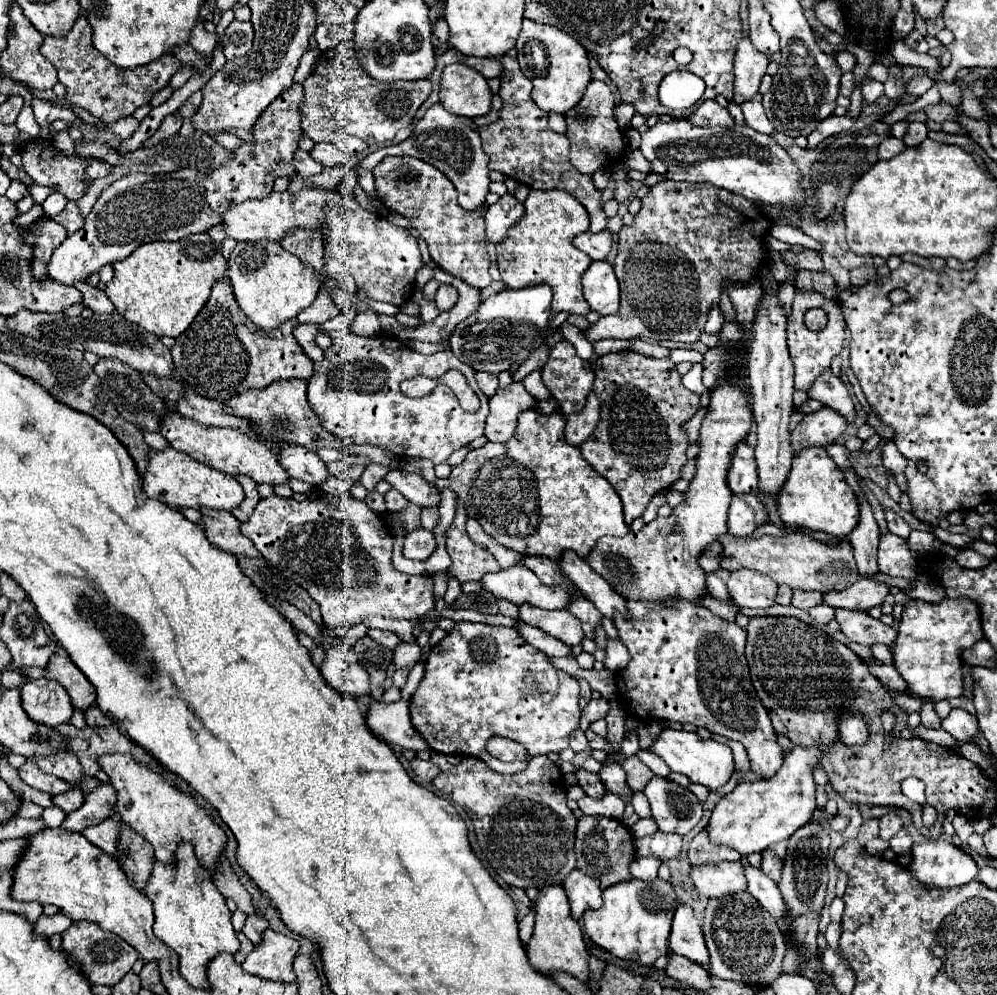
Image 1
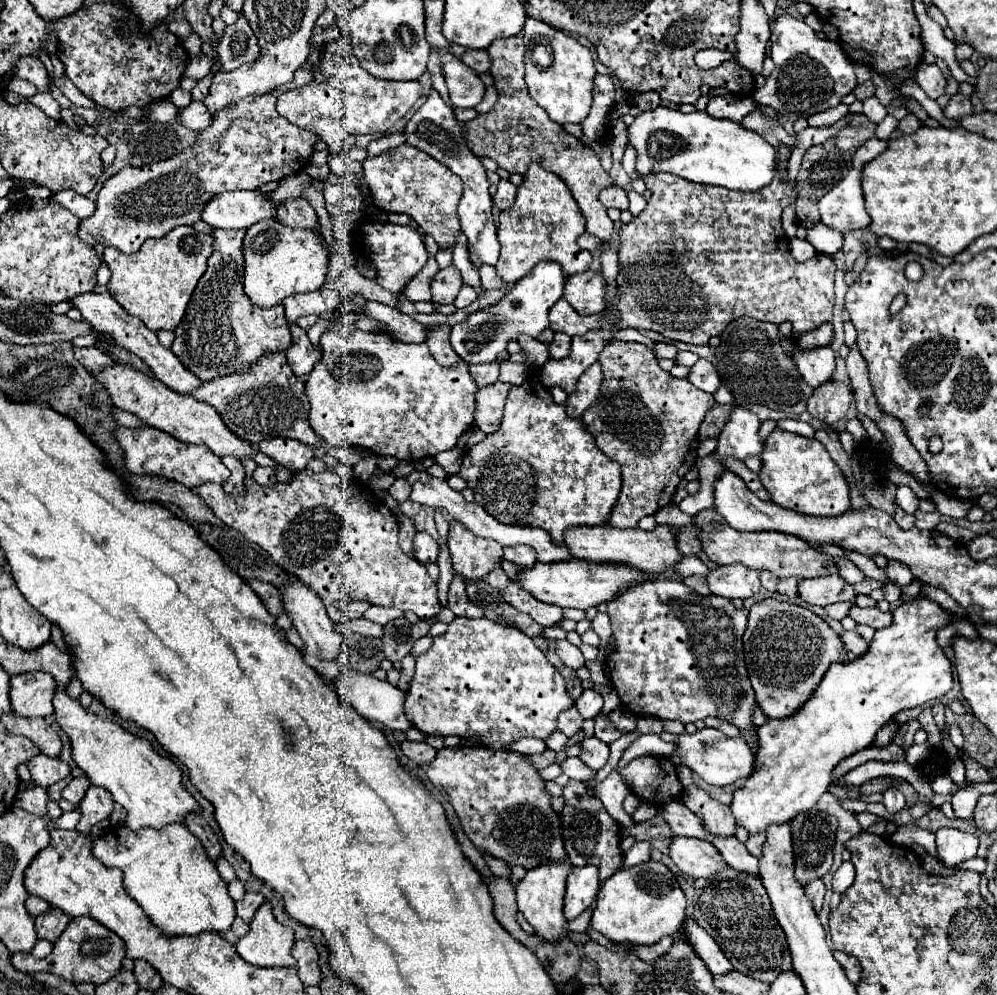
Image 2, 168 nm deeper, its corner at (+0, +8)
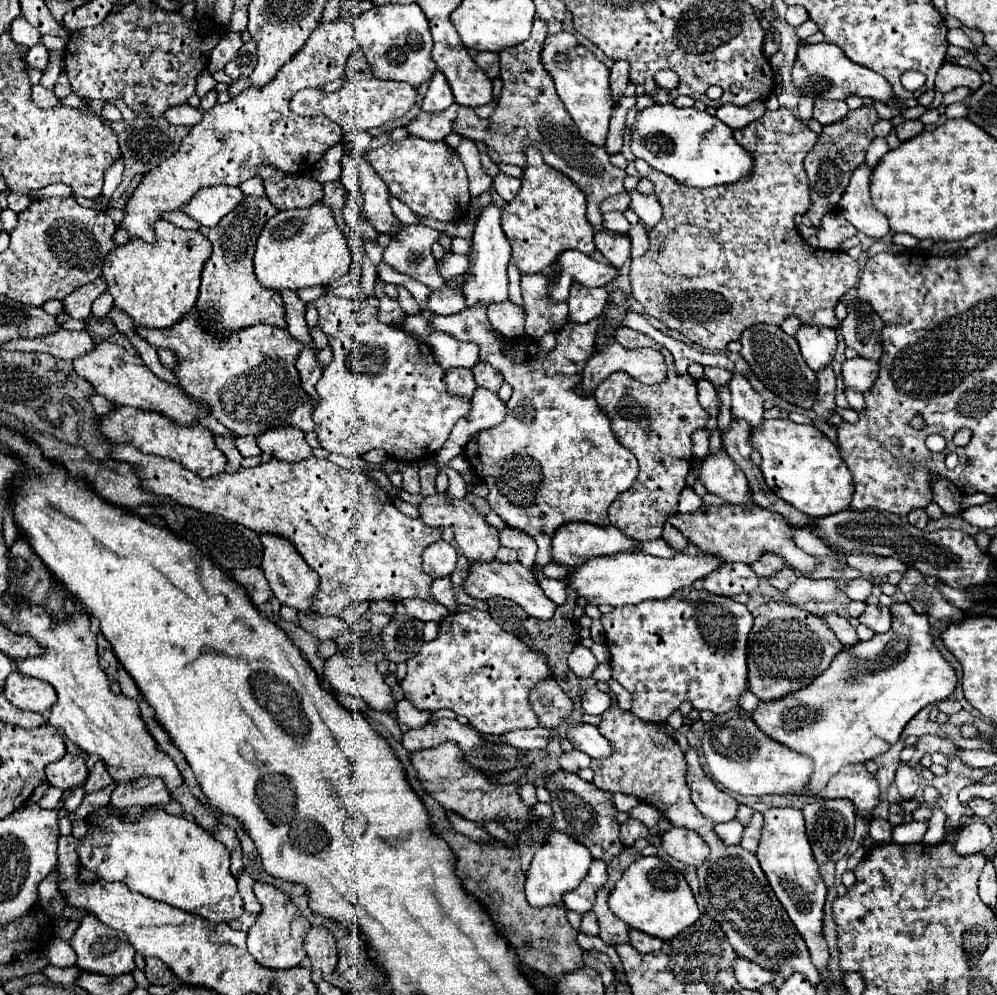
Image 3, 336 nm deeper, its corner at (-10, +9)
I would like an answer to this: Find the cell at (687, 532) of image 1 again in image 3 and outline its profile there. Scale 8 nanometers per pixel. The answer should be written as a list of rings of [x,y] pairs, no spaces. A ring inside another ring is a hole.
[[[567,523],[553,535],[551,559],[553,563],[573,567],[583,565],[591,557],[615,555],[621,551],[639,551],[639,543],[625,537],[613,525],[597,527],[591,523]]]

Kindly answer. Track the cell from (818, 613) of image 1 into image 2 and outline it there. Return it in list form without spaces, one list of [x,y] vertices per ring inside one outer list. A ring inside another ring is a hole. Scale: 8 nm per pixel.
[[[839,602],[839,604],[829,604],[829,606],[825,606],[823,610],[825,610],[825,614],[827,614],[829,618],[841,620],[841,618],[845,618],[845,616],[847,616],[847,612],[849,612],[851,604],[853,604],[853,602]]]

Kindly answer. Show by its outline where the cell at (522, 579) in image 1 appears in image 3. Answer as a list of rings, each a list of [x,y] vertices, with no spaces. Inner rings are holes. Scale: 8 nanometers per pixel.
[[[627,551],[607,557],[593,557],[585,565],[571,569],[567,585],[573,587],[577,595],[585,597],[593,605],[607,603],[611,607],[619,607],[629,603],[641,603],[647,599],[667,599],[677,589],[689,587],[697,579],[705,579],[705,575],[715,571],[719,565],[723,565],[723,559],[709,553],[699,553],[699,555],[677,553],[675,557],[663,559],[639,551],[637,553]]]

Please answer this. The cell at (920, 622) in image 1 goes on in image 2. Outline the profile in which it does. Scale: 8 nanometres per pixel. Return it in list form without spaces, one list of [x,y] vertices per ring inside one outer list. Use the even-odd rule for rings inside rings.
[[[927,598],[903,602],[893,612],[893,624],[875,632],[865,656],[847,664],[831,664],[813,698],[799,712],[795,712],[793,718],[769,720],[767,724],[759,726],[755,772],[747,778],[745,786],[737,788],[731,802],[731,812],[737,826],[743,826],[749,834],[757,834],[767,830],[769,824],[787,824],[797,814],[811,810],[821,794],[827,792],[827,786],[833,780],[831,770],[839,760],[871,746],[877,730],[897,712],[921,706],[947,694],[953,688],[953,664],[937,644],[937,630],[949,626],[953,620],[955,614]]]

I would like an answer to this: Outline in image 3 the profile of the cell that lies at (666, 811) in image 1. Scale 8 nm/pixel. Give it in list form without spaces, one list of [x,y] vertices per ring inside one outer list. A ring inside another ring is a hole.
[[[733,819],[727,821],[725,825],[715,825],[715,833],[723,839],[725,845],[739,845],[743,835],[743,825],[737,819]]]

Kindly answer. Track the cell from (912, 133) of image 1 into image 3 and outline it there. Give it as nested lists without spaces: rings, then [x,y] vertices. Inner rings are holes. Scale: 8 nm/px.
[[[901,121],[901,123],[895,125],[895,133],[897,133],[899,141],[907,141],[907,139],[911,139],[911,137],[919,135],[923,129],[925,129],[925,127],[919,125],[919,121]]]

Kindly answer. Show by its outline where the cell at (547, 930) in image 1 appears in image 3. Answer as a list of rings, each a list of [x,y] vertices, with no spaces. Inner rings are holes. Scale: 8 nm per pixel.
[[[551,831],[551,837],[547,837],[547,845],[541,845],[537,853],[533,855],[531,867],[527,871],[527,881],[525,881],[525,893],[527,901],[533,907],[545,907],[545,905],[557,905],[561,903],[563,893],[569,889],[575,889],[583,877],[587,875],[587,869],[591,865],[591,853],[579,841],[571,841],[565,833]]]

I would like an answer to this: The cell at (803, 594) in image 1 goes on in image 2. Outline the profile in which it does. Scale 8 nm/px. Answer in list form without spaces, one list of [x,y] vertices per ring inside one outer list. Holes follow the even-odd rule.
[[[783,578],[779,580],[777,592],[789,598],[797,598],[797,586],[799,586],[799,578]]]

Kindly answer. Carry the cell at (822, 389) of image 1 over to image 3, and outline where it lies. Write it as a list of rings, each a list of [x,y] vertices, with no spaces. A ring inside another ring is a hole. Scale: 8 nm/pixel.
[[[801,325],[797,329],[795,339],[799,343],[803,359],[813,371],[819,371],[831,363],[835,347],[837,347],[835,329],[817,327],[817,325]]]

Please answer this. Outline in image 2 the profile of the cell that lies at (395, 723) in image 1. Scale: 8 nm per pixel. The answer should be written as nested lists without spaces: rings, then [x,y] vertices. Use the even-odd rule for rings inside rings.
[[[349,670],[345,676],[339,678],[337,682],[337,692],[341,694],[341,698],[345,698],[359,716],[363,716],[365,720],[369,720],[371,724],[379,726],[379,728],[389,728],[389,730],[399,730],[399,732],[407,732],[411,728],[411,722],[407,720],[405,712],[403,712],[403,702],[405,702],[405,692],[399,690],[397,686],[391,686],[385,680],[377,680],[373,676],[367,674],[359,674]]]

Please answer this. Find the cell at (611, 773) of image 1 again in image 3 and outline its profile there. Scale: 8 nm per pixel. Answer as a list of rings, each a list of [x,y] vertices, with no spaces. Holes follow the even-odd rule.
[[[579,723],[567,731],[567,739],[573,743],[575,749],[587,753],[593,759],[609,757],[611,755],[611,743],[605,741],[605,737],[599,733],[597,727]]]

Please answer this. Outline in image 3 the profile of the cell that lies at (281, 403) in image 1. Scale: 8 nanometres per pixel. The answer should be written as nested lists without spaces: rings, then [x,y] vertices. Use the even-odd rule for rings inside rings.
[[[189,311],[181,321],[177,321],[169,329],[147,329],[135,327],[137,335],[143,337],[153,347],[167,347],[175,353],[175,377],[179,379],[181,387],[211,405],[211,415],[223,423],[229,431],[237,435],[259,435],[277,425],[291,425],[301,429],[303,433],[313,431],[313,401],[299,385],[299,373],[295,369],[295,361],[303,349],[301,341],[295,341],[287,329],[275,329],[273,325],[249,325],[239,333],[233,333],[229,339],[215,337],[207,333],[203,325],[199,325],[199,313]]]

